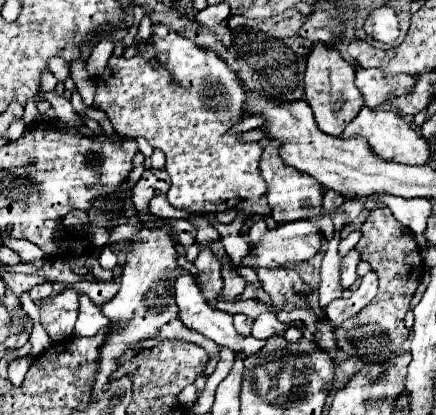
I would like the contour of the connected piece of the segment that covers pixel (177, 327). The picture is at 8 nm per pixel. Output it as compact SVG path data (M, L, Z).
M175 318L175 320L171 320L171 324L165 324L163 328L161 328L161 332L159 332L159 336L155 336L153 340L147 340L147 344L143 344L143 350L147 350L147 348L153 348L155 344L159 344L159 342L163 342L163 340L185 340L185 342L193 342L193 344L197 344L197 346L201 346L201 348L205 348L209 354L213 354L213 352L217 352L219 348L211 342L211 340L207 340L205 336L201 336L201 334L195 334L195 332L187 332L187 328L183 326L183 322L179 320L179 318Z

